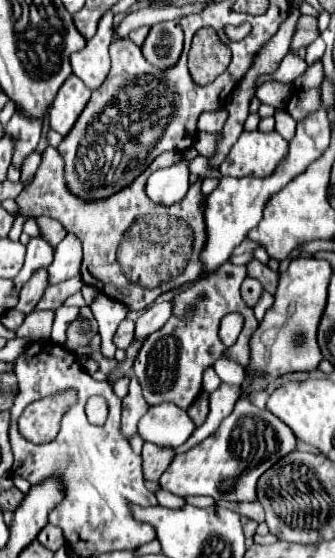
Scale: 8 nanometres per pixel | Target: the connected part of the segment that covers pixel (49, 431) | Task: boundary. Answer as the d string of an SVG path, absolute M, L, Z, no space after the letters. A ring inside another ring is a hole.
M75 390L33 402L33 430L29 430L29 438L33 436L33 442L51 442L51 438L59 432L59 418L63 418L63 410L67 410L71 402L75 402Z

